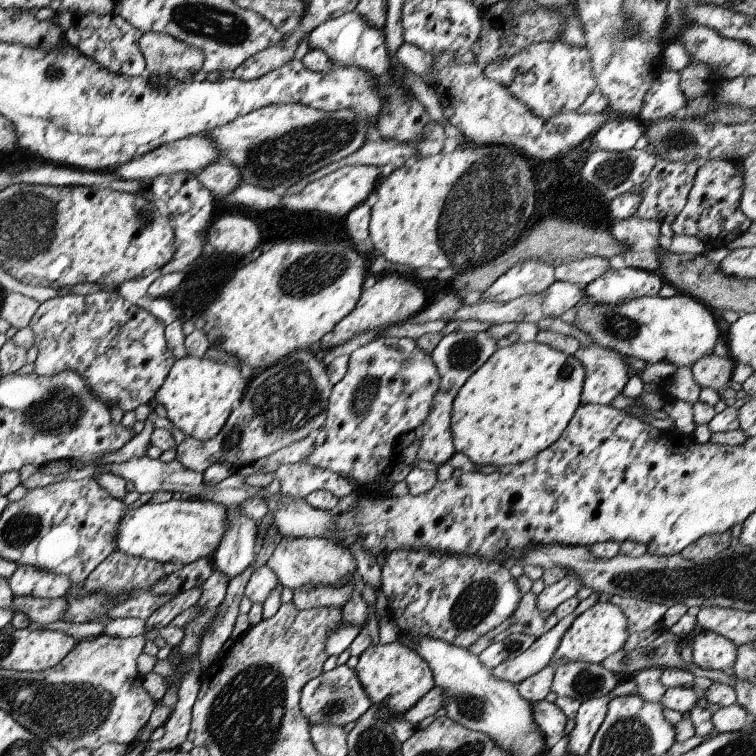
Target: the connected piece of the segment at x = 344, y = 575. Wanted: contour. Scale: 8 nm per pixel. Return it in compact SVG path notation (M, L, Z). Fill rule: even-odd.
M284 537L276 546L272 556L266 562L274 574L278 576L280 584L284 588L296 589L302 585L314 584L315 586L335 587L339 581L353 583L356 572L356 560L349 548L344 548L341 543L334 544L327 538L297 538Z

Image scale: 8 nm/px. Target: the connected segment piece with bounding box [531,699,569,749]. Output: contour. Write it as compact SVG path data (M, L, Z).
M546 699L532 703L531 710L538 728L542 730L546 738L548 749L550 749L564 736L564 728L566 728L569 718L555 702L551 703Z

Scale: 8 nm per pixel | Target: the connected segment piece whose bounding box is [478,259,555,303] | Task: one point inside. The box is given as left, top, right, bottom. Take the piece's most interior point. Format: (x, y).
(530, 277)

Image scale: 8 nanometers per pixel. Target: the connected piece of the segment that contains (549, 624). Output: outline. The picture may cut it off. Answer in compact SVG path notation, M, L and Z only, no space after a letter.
M531 591L521 598L518 608L512 614L512 624L508 628L510 634L524 633L539 637L558 624L559 618L554 611L540 610L536 598L537 595Z

